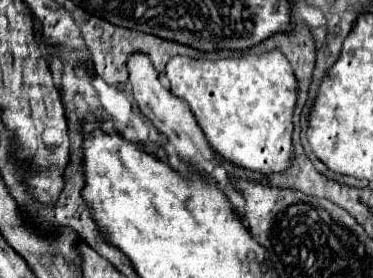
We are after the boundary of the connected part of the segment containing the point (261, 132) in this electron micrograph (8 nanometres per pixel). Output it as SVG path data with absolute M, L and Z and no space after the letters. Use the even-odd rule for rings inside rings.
M279 50L261 56L231 58L231 60L193 60L185 56L175 56L169 60L165 76L169 80L171 92L189 104L207 142L215 146L215 150L223 156L223 160L261 174L285 172L293 164L295 152L291 134L299 84L291 64Z

